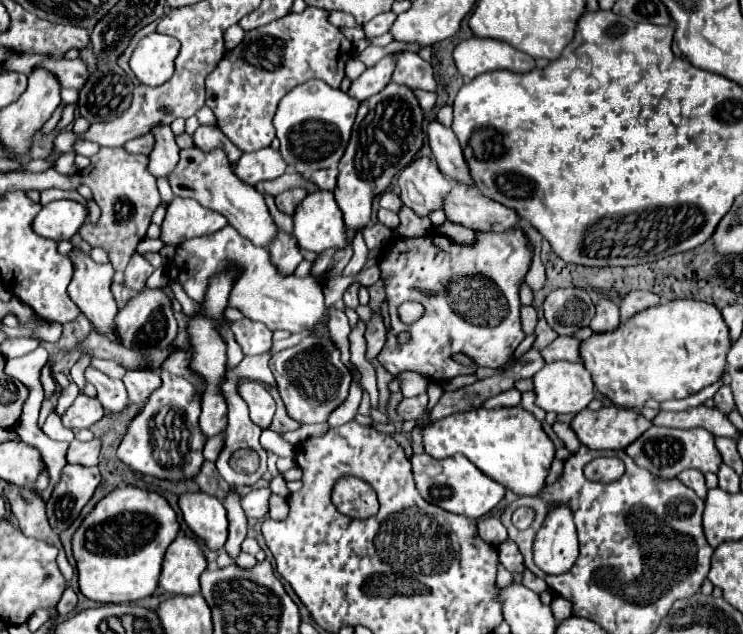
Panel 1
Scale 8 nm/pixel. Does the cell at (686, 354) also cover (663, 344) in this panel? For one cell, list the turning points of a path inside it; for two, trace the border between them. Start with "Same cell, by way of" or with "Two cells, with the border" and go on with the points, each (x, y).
Same cell, by way of (675, 352)

